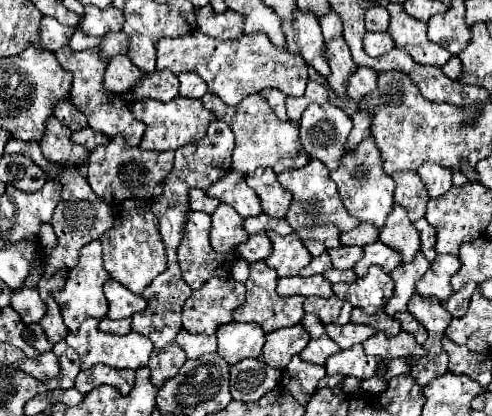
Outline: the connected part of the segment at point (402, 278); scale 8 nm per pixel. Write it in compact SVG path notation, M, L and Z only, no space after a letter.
M417 255L417 259L409 265L399 265L397 269L391 271L391 279L395 281L395 291L393 297L385 303L383 311L387 315L395 315L399 311L407 311L407 303L415 293L415 283L425 275L429 269L429 263L423 255Z

